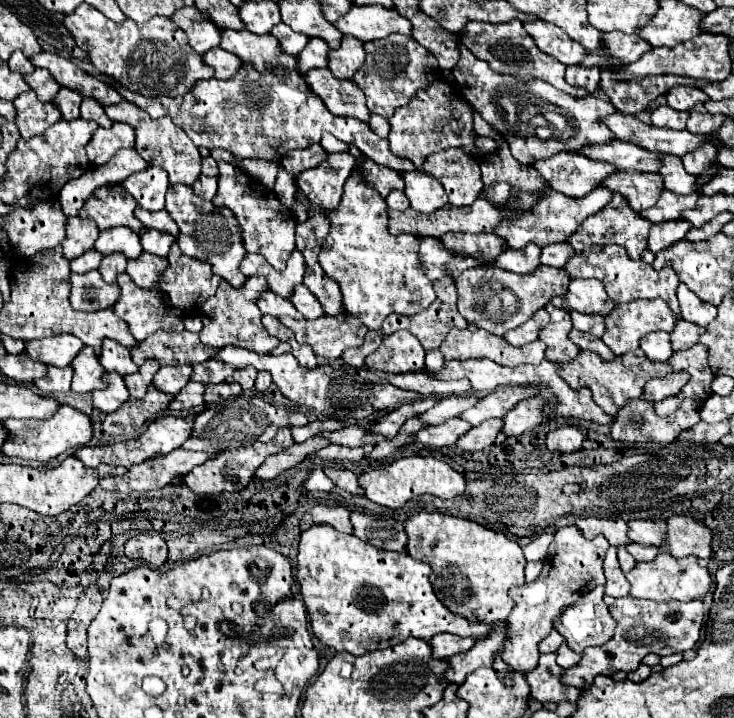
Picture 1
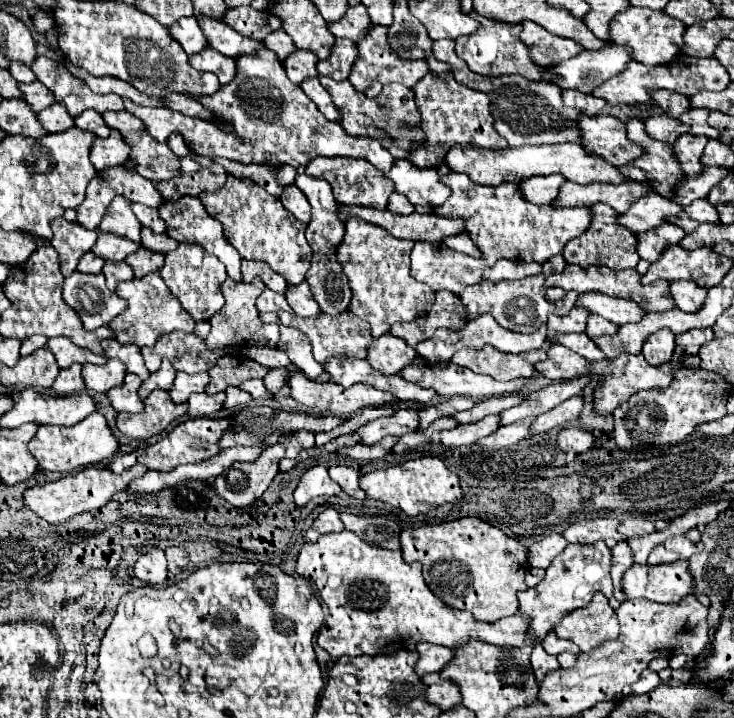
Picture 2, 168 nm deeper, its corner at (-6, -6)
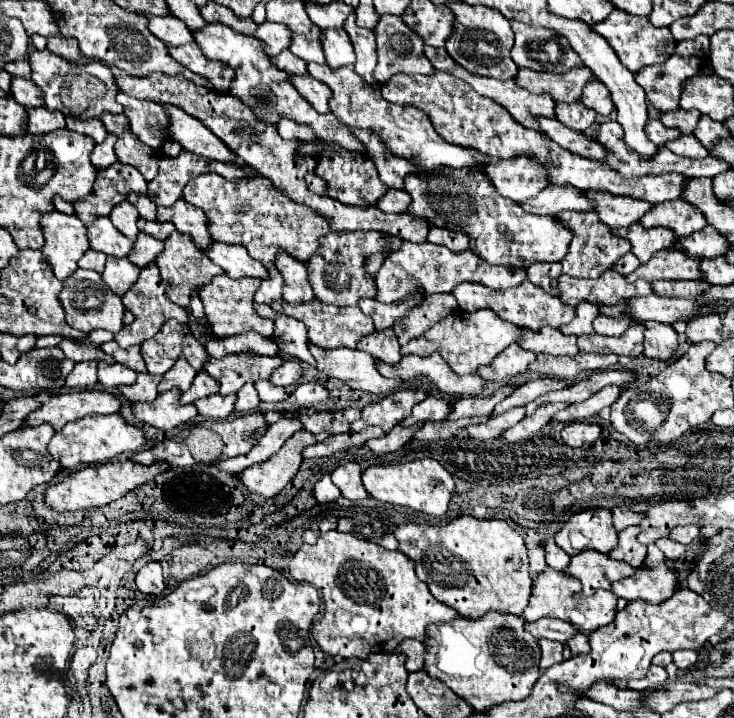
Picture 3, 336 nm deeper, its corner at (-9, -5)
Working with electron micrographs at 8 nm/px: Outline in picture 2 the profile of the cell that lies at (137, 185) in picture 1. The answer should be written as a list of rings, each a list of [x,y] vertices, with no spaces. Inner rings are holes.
[[[124,165],[108,167],[104,171],[96,171],[92,183],[88,183],[84,199],[86,229],[98,229],[96,225],[100,223],[106,207],[116,195],[122,195],[132,203],[142,203],[148,207],[160,207],[164,203],[152,181],[140,177],[134,171],[128,171]]]

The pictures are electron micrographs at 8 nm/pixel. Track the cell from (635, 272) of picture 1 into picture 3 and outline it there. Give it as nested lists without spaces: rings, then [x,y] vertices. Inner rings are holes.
[[[607,270],[607,274],[601,274],[595,280],[571,278],[571,276],[561,274],[559,276],[559,290],[561,290],[561,300],[571,306],[577,306],[581,300],[587,300],[591,304],[611,306],[623,298],[653,294],[651,282],[637,280],[631,284],[617,270]]]

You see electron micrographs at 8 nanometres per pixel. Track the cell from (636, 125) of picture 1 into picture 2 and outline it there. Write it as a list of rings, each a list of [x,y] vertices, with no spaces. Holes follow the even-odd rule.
[[[580,117],[576,121],[582,145],[588,155],[598,155],[612,165],[632,163],[642,155],[642,149],[628,141],[626,125],[614,117]]]

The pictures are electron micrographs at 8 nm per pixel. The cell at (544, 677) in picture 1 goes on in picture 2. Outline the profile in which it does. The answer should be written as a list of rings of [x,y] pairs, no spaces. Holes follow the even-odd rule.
[[[536,643],[534,649],[532,649],[532,669],[534,669],[536,679],[542,681],[542,679],[546,677],[546,671],[550,671],[550,669],[554,669],[554,667],[558,667],[556,657],[554,657],[554,655],[548,655],[548,653],[544,651],[544,647],[542,647],[540,643]]]

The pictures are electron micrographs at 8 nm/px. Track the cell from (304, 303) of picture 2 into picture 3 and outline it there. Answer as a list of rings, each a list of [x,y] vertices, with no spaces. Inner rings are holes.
[[[279,254],[277,268],[283,274],[285,288],[283,288],[283,298],[291,304],[297,302],[309,302],[315,298],[311,282],[307,278],[307,266],[289,254]]]

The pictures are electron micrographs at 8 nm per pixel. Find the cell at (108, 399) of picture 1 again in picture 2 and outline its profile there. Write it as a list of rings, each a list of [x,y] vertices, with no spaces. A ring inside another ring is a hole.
[[[126,373],[126,379],[124,379],[124,385],[108,391],[108,397],[110,397],[110,403],[112,407],[118,411],[118,413],[140,413],[144,409],[144,403],[142,399],[138,397],[138,387],[142,385],[142,381],[132,375],[132,373]]]

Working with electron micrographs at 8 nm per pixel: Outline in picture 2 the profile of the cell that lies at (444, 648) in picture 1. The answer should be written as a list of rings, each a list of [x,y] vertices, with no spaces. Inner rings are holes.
[[[418,643],[416,645],[418,651],[418,661],[416,661],[416,673],[422,677],[426,673],[436,673],[440,671],[450,659],[452,659],[452,651],[446,647],[438,647],[438,645],[430,645],[430,643]]]

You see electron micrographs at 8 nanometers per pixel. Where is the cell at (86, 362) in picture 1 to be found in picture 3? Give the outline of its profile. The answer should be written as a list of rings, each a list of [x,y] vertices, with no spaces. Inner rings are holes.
[[[99,362],[97,376],[99,376],[99,384],[103,384],[105,388],[131,384],[137,378],[135,372],[129,370],[127,366],[123,366],[123,364],[107,364],[107,362]]]

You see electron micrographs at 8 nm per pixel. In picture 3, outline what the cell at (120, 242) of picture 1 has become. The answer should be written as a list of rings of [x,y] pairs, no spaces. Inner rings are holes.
[[[99,218],[91,226],[87,226],[87,234],[89,234],[89,244],[93,250],[101,250],[115,258],[125,258],[133,248],[133,242],[129,238],[125,238],[111,224],[109,218]]]

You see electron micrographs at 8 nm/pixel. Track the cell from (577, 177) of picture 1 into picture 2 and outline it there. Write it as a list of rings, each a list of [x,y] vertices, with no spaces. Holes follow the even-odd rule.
[[[546,175],[546,177],[532,177],[532,179],[524,179],[520,181],[520,193],[524,195],[524,199],[528,199],[530,203],[536,205],[550,205],[552,199],[558,195],[558,187],[564,183],[566,179],[562,175]]]

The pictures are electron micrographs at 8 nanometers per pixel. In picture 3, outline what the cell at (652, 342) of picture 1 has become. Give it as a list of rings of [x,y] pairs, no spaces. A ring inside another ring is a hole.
[[[645,322],[647,334],[645,334],[645,356],[653,360],[667,362],[673,358],[679,342],[677,332],[671,324],[661,322]]]

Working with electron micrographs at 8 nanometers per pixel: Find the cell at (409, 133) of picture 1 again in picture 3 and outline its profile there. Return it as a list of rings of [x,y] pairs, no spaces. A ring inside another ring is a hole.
[[[435,72],[433,76],[407,76],[407,74],[395,74],[383,88],[381,94],[387,102],[393,104],[415,104],[421,108],[435,132],[449,144],[457,146],[469,146],[477,152],[489,154],[493,158],[515,158],[515,156],[535,156],[537,162],[541,162],[549,172],[551,184],[571,184],[579,190],[607,190],[611,194],[631,194],[633,198],[643,198],[651,204],[659,204],[665,200],[677,200],[685,194],[687,184],[691,178],[683,174],[647,174],[641,178],[621,178],[617,170],[611,166],[587,160],[577,154],[571,154],[557,146],[555,142],[541,138],[537,130],[529,130],[515,122],[503,106],[499,106],[495,100],[487,96],[479,96],[467,82],[461,78],[455,78],[447,72]]]

